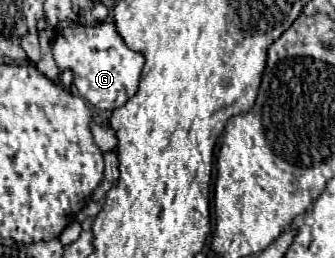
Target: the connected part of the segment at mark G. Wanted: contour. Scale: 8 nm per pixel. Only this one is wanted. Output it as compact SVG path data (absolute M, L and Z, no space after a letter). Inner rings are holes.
M113 23L75 25L59 29L53 41L53 57L59 69L71 69L75 75L75 87L83 99L91 105L113 111L121 107L129 97L137 93L139 75L143 69L143 55L131 51L119 37Z

